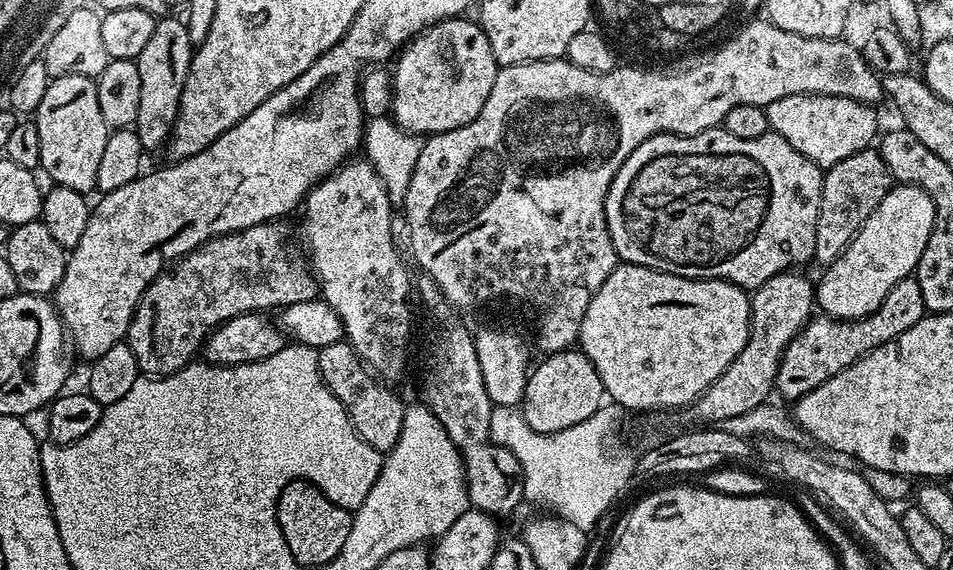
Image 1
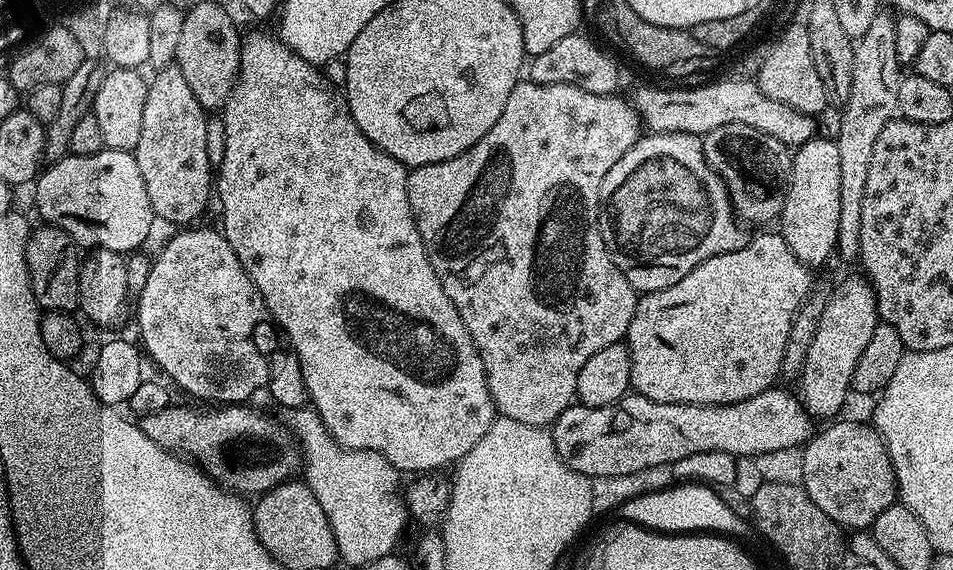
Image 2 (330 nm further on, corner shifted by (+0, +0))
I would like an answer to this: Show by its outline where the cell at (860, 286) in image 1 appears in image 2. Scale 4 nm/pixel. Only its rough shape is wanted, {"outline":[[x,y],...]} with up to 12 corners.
{"outline":[[852,276],[825,299],[798,392],[836,418],[878,323],[876,295]]}

